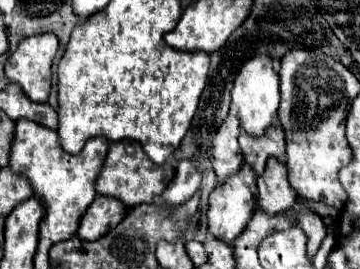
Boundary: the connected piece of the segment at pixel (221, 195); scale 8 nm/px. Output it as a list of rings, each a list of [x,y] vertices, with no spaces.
[[[244,163],[234,175],[230,175],[224,183],[220,183],[210,193],[210,209],[208,209],[208,233],[216,239],[222,239],[226,243],[232,243],[250,221],[254,209],[256,209],[256,173]]]

